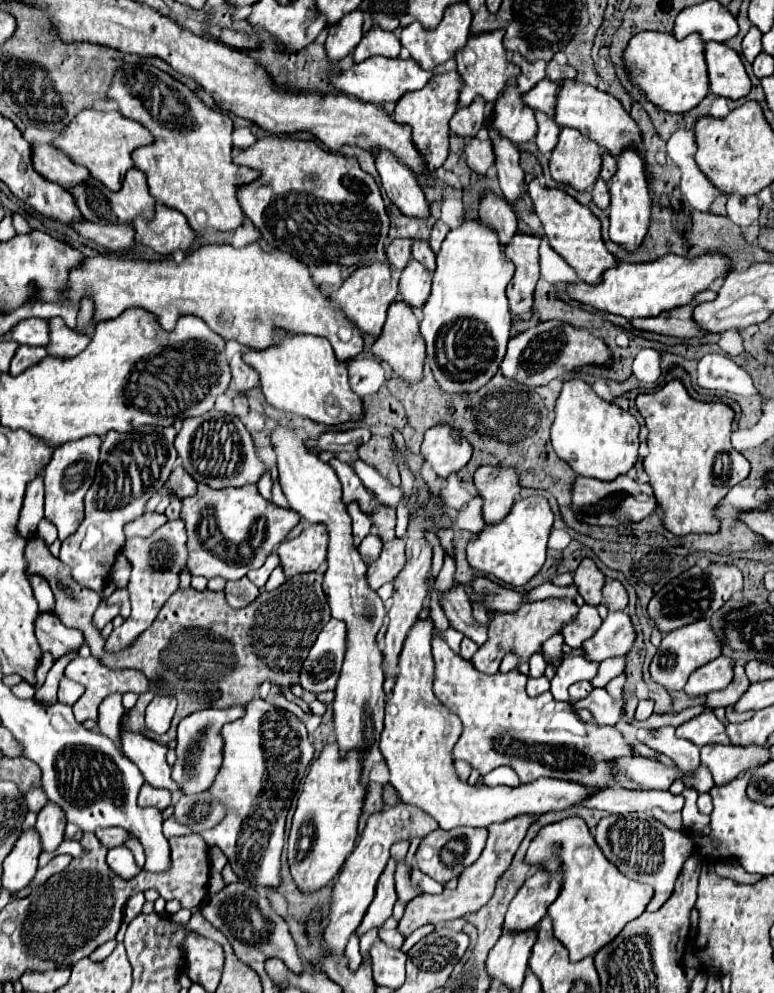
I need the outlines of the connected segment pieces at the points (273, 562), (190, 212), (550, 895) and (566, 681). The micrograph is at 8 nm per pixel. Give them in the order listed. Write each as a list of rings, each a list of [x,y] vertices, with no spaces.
[[[272,553],[272,557],[268,557],[268,561],[260,567],[260,569],[254,569],[252,573],[248,573],[246,577],[256,585],[256,587],[264,587],[266,585],[266,581],[268,581],[268,577],[270,577],[270,573],[276,569],[280,565],[280,561],[278,561],[278,557],[276,557],[276,553]]]
[[[124,65],[114,75],[108,97],[120,105],[120,113],[124,117],[142,123],[154,135],[154,143],[136,149],[136,153],[132,153],[132,159],[136,167],[146,175],[150,193],[156,201],[180,211],[188,219],[188,225],[194,233],[200,233],[204,229],[234,231],[244,223],[244,213],[238,205],[236,191],[238,187],[256,181],[260,173],[232,163],[232,119],[228,115],[206,107],[186,85],[172,79],[168,73],[156,71],[152,65]]]
[[[546,869],[534,871],[512,899],[506,913],[504,929],[528,931],[536,927],[540,919],[546,915],[548,907],[556,901],[560,887],[562,887],[560,873],[548,873]]]
[[[570,655],[556,669],[554,679],[550,681],[552,683],[550,693],[554,695],[556,701],[570,701],[568,687],[582,679],[590,681],[596,675],[596,671],[598,671],[598,663],[592,663],[592,661],[584,659],[582,655]]]

